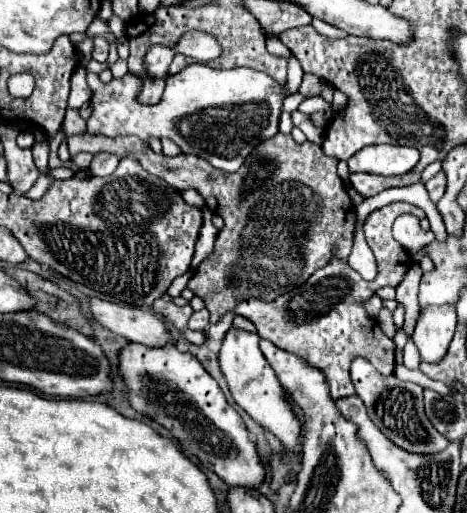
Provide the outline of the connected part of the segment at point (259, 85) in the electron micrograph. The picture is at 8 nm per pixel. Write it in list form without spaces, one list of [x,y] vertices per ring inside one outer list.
[[[195,63],[193,67],[183,69],[183,73],[169,75],[167,87],[157,105],[141,105],[137,103],[139,79],[133,75],[125,75],[121,81],[113,79],[111,83],[101,83],[95,73],[87,73],[87,85],[91,89],[91,107],[93,115],[87,121],[89,133],[103,133],[107,137],[123,137],[123,135],[137,135],[141,141],[149,143],[151,137],[155,139],[171,139],[181,147],[183,153],[193,153],[203,157],[213,167],[221,171],[237,171],[247,155],[259,145],[261,141],[271,139],[277,135],[277,123],[283,107],[283,85],[277,85],[261,71],[253,69],[229,69],[217,71],[211,67],[203,67],[203,63]]]

